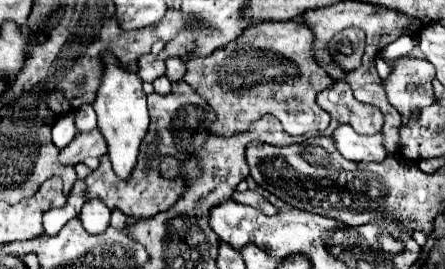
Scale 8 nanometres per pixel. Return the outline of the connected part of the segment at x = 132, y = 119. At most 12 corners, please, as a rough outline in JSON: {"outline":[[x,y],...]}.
{"outline":[[101,55],[93,109],[115,175],[127,181],[149,129],[137,73]]}

